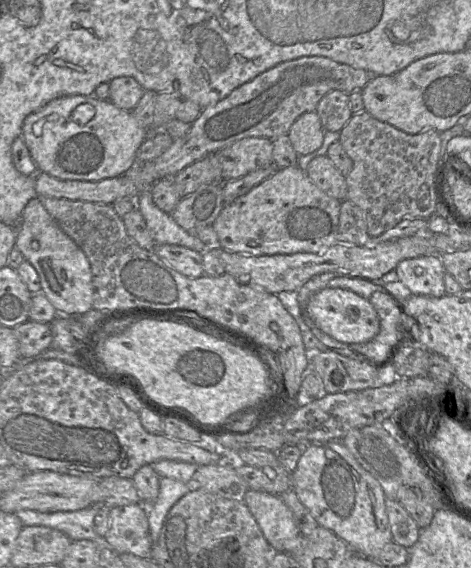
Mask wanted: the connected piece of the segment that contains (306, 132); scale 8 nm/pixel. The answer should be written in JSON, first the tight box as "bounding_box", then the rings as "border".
{"bounding_box":[287,112,324,155],"border":[[[316,112],[300,115],[291,125],[287,137],[299,155],[315,152],[323,143],[324,129]]]}

